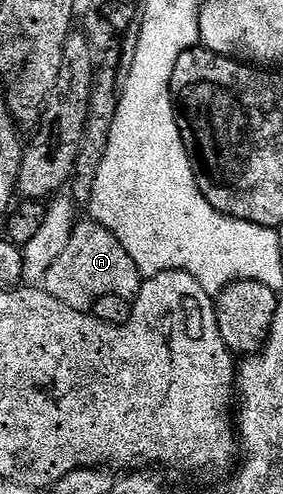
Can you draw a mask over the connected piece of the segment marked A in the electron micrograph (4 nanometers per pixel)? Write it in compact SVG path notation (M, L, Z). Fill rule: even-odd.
M80 221L72 232L70 242L47 271L42 283L45 292L59 302L66 303L74 310L85 310L85 307L92 307L88 305L94 304L96 300L106 297L121 296L128 301L135 300L143 282L137 263L122 247L122 243L112 241L110 231Z

